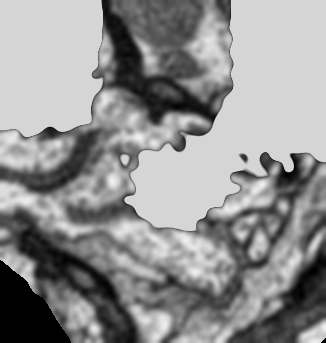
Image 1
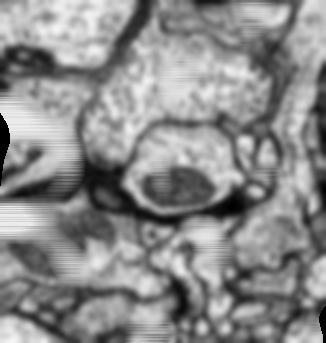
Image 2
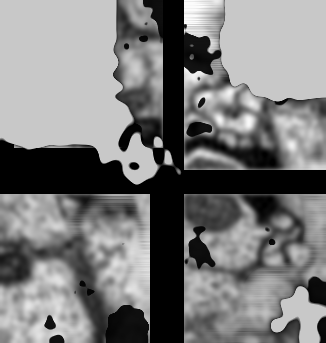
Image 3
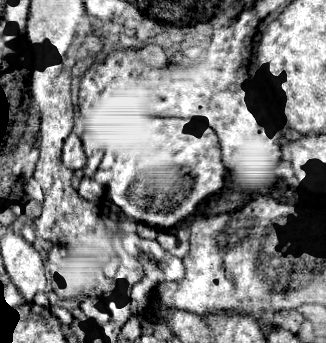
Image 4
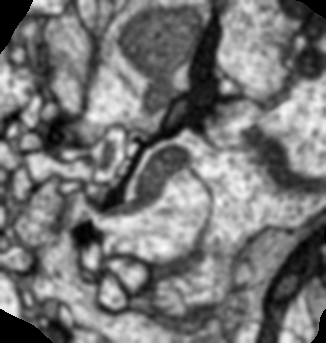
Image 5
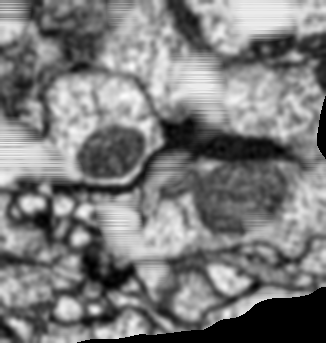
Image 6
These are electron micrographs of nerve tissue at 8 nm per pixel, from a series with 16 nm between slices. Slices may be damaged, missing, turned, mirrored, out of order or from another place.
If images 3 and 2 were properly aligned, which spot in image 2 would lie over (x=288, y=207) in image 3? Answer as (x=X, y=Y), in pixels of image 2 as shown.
(x=259, y=205)

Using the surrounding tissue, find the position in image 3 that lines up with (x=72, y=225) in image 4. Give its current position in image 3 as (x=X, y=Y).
(x=310, y=137)

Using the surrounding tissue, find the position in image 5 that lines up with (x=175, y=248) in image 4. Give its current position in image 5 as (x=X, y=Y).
(x=131, y=139)

